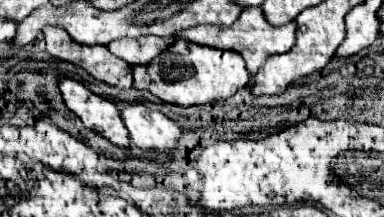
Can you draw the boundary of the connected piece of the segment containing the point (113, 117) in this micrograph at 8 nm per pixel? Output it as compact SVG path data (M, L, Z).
M70 78L60 80L60 90L66 106L82 120L88 130L94 130L96 134L104 136L114 146L130 148L130 136L122 122L120 110L112 102L92 94L80 82Z

